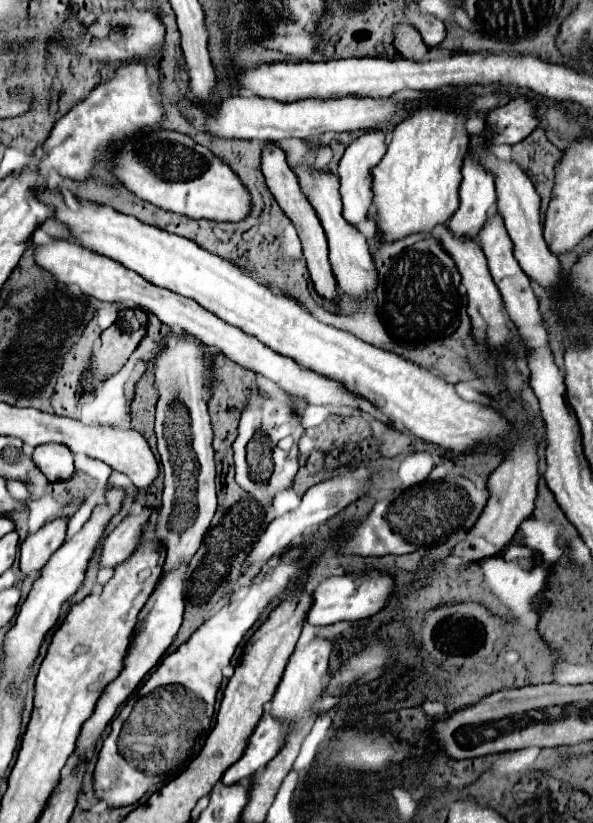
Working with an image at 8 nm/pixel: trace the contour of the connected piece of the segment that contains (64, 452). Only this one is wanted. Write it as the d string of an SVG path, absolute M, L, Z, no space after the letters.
M42 444L32 454L36 466L44 472L50 482L68 480L74 476L74 458L70 448L62 444Z

